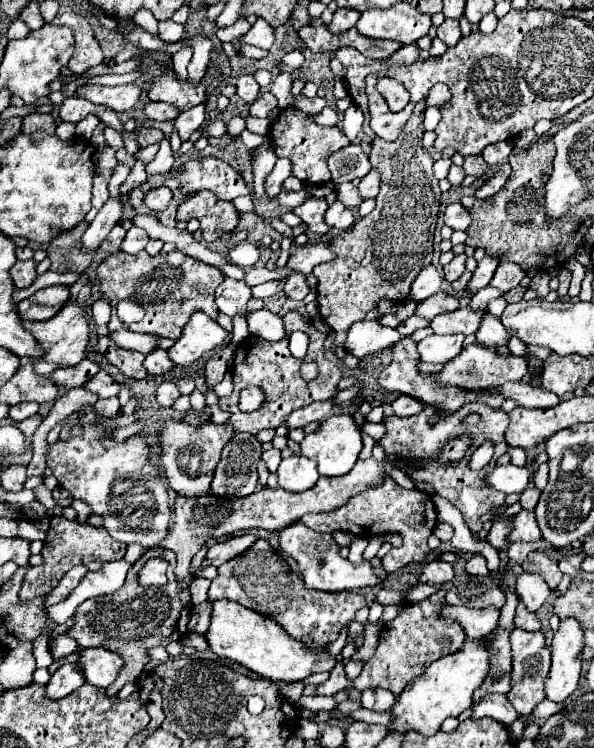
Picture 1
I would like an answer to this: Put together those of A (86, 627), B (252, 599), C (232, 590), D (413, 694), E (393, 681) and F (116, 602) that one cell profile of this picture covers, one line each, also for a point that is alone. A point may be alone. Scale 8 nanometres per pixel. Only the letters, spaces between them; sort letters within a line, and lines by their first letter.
A F
B C
D
E

